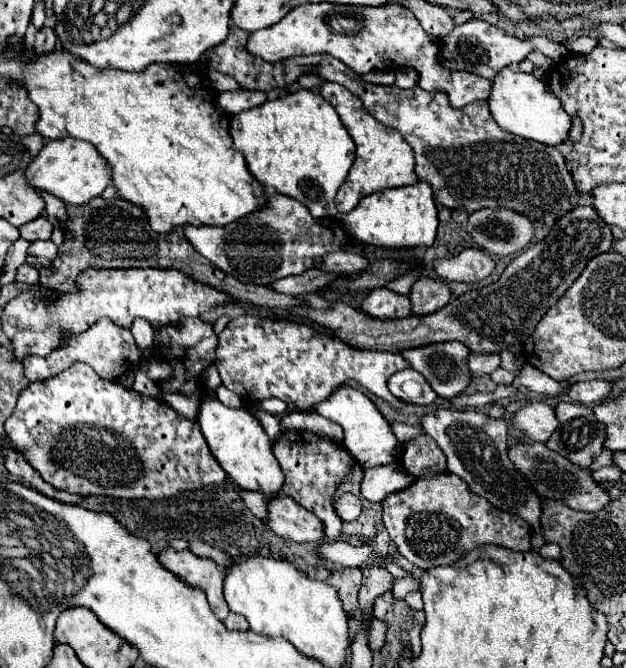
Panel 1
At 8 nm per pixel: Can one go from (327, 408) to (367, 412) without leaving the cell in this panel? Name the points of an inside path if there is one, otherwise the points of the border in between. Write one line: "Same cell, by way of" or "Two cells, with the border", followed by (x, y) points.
Same cell, by way of (347, 408)

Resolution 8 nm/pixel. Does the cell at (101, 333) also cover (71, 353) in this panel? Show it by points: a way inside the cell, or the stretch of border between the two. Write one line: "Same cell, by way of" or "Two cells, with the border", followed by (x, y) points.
Same cell, by way of (86, 345)

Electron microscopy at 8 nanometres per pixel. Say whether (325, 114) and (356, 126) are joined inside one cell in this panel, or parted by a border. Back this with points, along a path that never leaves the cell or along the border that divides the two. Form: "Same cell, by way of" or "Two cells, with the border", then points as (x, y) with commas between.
Two cells, with the border (317, 89), (321, 97), (328, 101), (333, 106), (333, 109), (337, 111), (342, 124), (355, 144), (355, 158), (345, 180)

